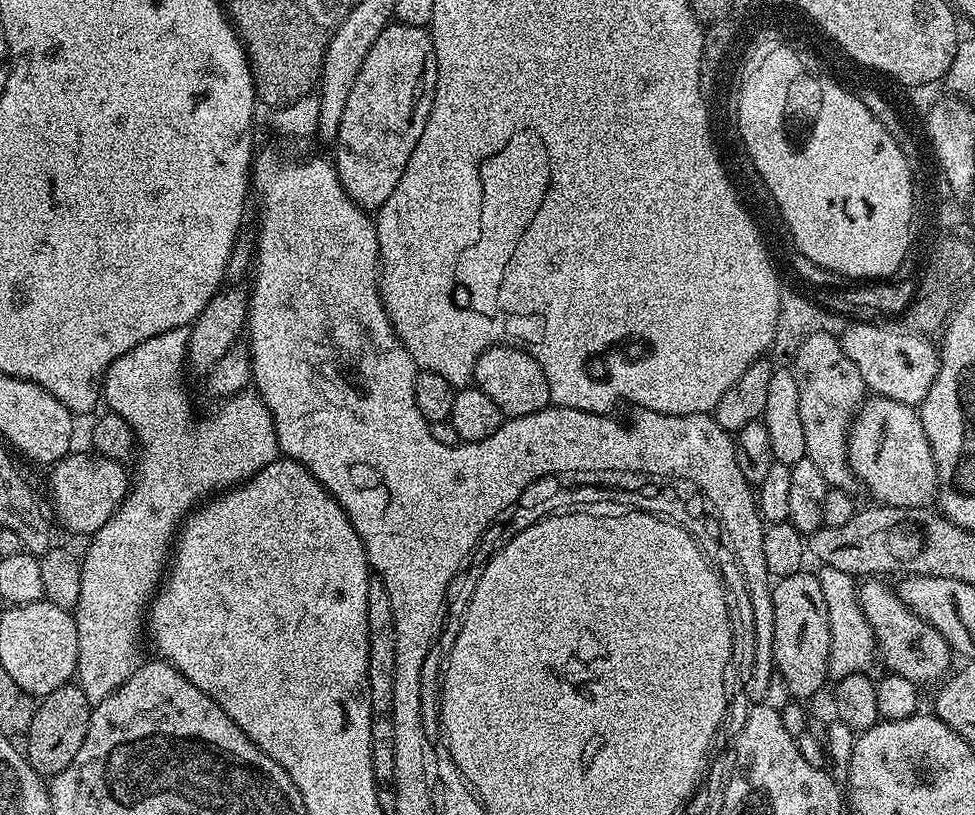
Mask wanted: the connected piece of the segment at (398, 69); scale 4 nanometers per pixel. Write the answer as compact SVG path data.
M387 24L374 38L374 46L354 78L334 141L336 173L359 208L379 210L394 194L394 186L398 186L398 178L402 178L402 170L406 170L422 130L426 130L435 89L436 55L431 35L423 27Z

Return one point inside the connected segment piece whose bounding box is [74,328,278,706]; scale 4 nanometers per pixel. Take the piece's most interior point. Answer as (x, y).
(182, 460)

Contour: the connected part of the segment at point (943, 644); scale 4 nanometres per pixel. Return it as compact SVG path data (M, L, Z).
M868 578L859 585L858 595L862 612L876 635L876 651L879 659L893 676L910 678L917 686L935 685L949 675L953 667L954 653L952 647L918 614L911 612L900 598L899 591L887 588L880 578Z

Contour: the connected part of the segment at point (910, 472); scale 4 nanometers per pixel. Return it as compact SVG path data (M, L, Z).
M873 395L856 413L848 433L848 465L861 485L864 484L877 497L879 503L895 508L923 508L931 505L938 496L938 470L926 430L920 421L920 413L911 404L894 402L886 396Z

